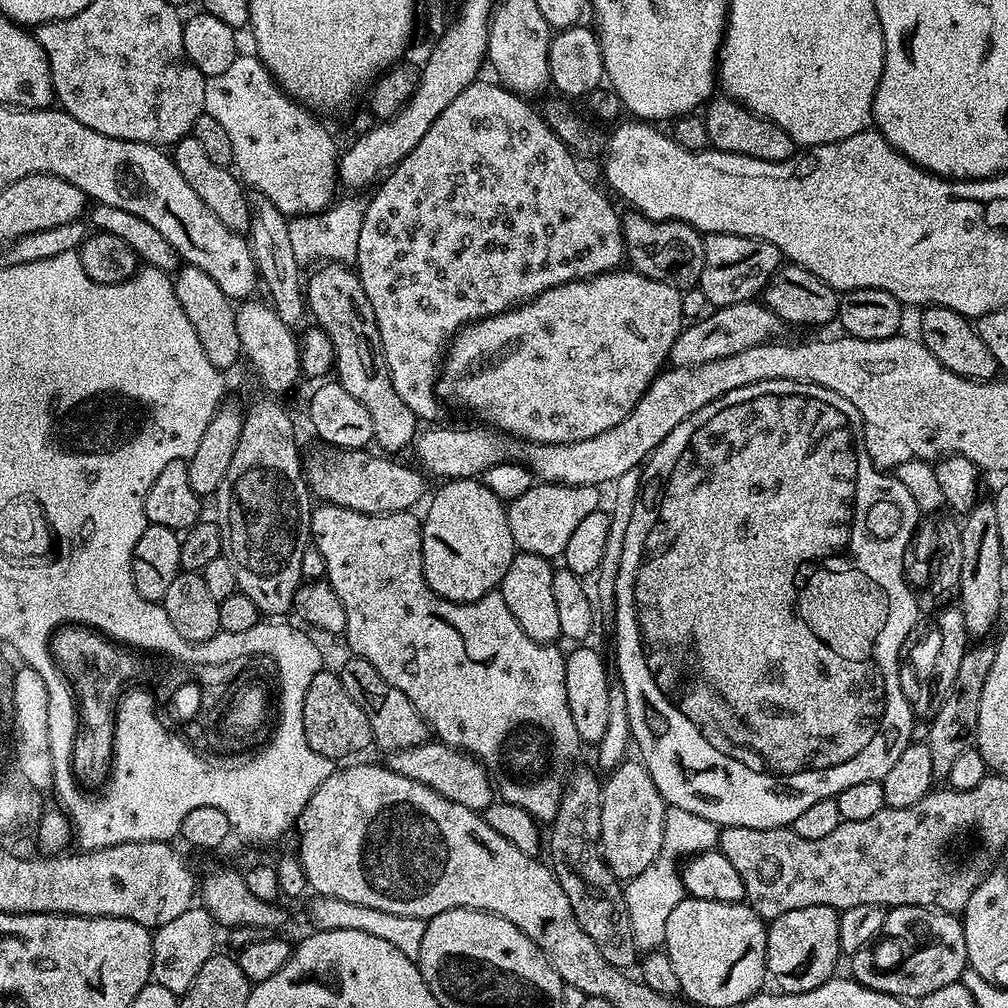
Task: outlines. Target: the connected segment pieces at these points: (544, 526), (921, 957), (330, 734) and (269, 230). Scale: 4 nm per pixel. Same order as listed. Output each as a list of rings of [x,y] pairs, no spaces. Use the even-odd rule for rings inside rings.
[[[533,483],[532,488],[526,490],[526,494],[522,494],[507,505],[510,534],[517,549],[549,558],[563,557],[566,542],[570,542],[570,534],[574,534],[582,518],[586,518],[586,514],[595,512],[601,507],[600,492],[601,489],[594,484],[570,486]]]
[[[940,911],[940,924],[944,924],[942,926],[944,930],[934,928],[934,934],[928,934],[924,944],[912,951],[910,962],[900,972],[888,974],[888,976],[870,975],[872,964],[868,966],[869,954],[864,954],[863,948],[850,958],[851,977],[857,984],[863,984],[865,988],[873,988],[882,994],[899,996],[908,1002],[919,1001],[920,997],[926,994],[934,994],[934,990],[942,990],[942,986],[957,983],[963,977],[965,968],[968,967],[966,934],[962,930],[962,920],[959,915]]]
[[[320,671],[314,674],[310,686],[306,686],[306,698],[302,702],[302,730],[306,730],[306,742],[310,750],[330,758],[333,762],[344,762],[355,752],[364,752],[373,747],[374,741],[370,730],[370,718],[346,694],[339,675]]]
[[[253,191],[250,196],[250,207],[252,217],[250,226],[246,233],[248,247],[252,250],[252,257],[256,263],[256,271],[259,279],[268,287],[267,299],[271,307],[276,309],[278,318],[286,322],[286,326],[293,330],[299,329],[298,326],[306,320],[306,292],[302,287],[302,265],[295,260],[293,247],[290,246],[289,239],[289,217],[270,202],[261,192]]]

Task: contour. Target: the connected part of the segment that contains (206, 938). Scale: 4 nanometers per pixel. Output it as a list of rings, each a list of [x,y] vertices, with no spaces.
[[[204,906],[187,908],[174,922],[166,922],[152,932],[152,975],[157,984],[166,986],[166,990],[182,994],[194,982],[202,962],[206,962],[217,951],[217,925]]]

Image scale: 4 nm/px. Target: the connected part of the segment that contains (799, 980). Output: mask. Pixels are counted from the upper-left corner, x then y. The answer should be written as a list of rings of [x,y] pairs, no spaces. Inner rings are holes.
[[[806,906],[802,910],[790,910],[790,914],[782,914],[777,920],[767,925],[768,955],[767,975],[776,979],[780,992],[809,992],[822,986],[833,975],[836,963],[842,960],[842,953],[838,946],[838,922],[840,912],[830,906]]]

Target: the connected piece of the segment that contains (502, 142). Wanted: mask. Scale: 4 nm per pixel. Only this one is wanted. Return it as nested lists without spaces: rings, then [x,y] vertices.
[[[478,78],[438,118],[434,118],[434,126],[426,130],[422,142],[402,158],[396,167],[391,169],[379,181],[380,189],[367,201],[362,218],[361,234],[358,239],[358,250],[354,271],[360,277],[362,290],[366,290],[366,298],[370,298],[370,306],[374,306],[374,318],[380,335],[380,345],[384,351],[384,361],[390,374],[390,382],[394,382],[394,390],[414,410],[417,421],[436,422],[440,416],[440,400],[436,397],[436,375],[442,372],[442,357],[446,345],[462,328],[467,328],[474,320],[484,320],[487,316],[496,316],[499,312],[507,312],[513,306],[519,306],[532,300],[538,294],[550,290],[559,284],[571,280],[589,280],[592,276],[600,276],[603,272],[619,269],[626,260],[624,247],[624,230],[621,213],[612,209],[612,204],[580,173],[577,157],[554,135],[543,115],[531,108],[525,97],[505,88],[491,79]]]

